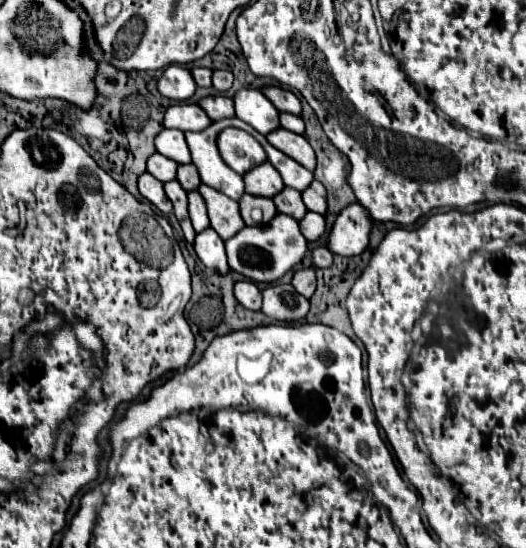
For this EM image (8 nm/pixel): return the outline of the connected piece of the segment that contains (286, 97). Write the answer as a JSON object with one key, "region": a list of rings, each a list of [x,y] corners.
{"region":[[[263,86],[261,92],[271,100],[271,104],[279,110],[279,112],[289,112],[289,114],[301,114],[301,104],[299,98],[289,92],[283,90],[279,86]]]}

